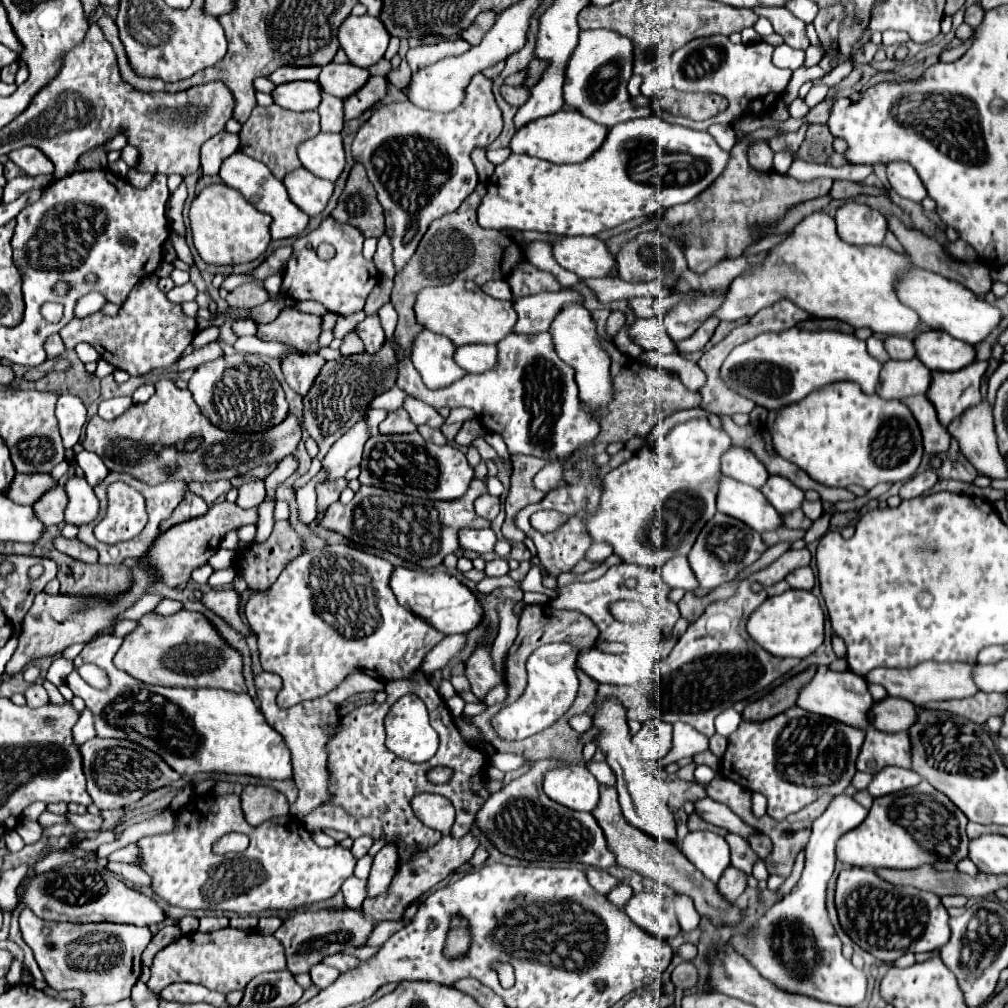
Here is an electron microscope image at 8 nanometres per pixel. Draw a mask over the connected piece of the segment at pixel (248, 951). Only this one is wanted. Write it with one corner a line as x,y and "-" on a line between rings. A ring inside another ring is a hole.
220,929
212,933
190,933
170,943
156,953
152,963
152,977
146,983
152,993
160,993
166,985
176,981
200,983
218,993
230,993
234,989
244,989
248,981
266,971
286,969
286,957
278,939
258,935
256,931
240,929

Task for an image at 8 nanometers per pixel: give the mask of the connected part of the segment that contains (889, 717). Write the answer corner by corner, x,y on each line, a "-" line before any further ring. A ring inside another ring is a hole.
886,697
882,701
876,701
874,707
870,709
870,723
878,731
886,733
908,731
916,719
918,719
918,709
914,703
906,699

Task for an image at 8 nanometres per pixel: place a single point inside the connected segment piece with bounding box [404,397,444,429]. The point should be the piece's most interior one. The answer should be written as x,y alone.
422,414

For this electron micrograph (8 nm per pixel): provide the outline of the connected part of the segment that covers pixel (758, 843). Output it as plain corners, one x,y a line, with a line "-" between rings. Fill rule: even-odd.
754,833
754,835
750,835
748,843
750,843
750,847
756,851
756,855
762,859
765,859
773,848
770,838
766,837
766,835
762,835
762,833

